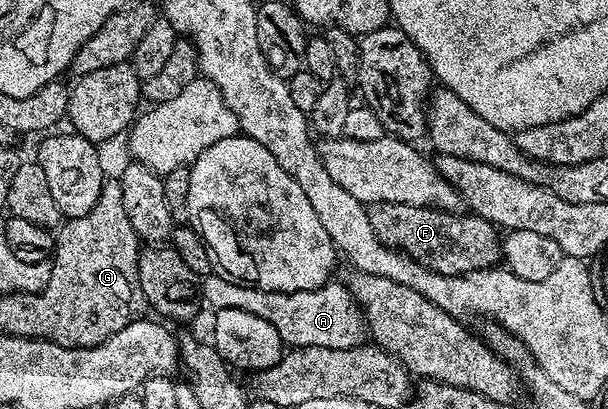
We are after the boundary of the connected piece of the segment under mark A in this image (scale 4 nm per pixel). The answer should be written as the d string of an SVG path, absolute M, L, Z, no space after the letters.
M209 274L202 280L202 300L207 307L209 304L212 310L233 308L258 314L258 318L266 318L266 322L270 322L270 326L278 330L285 345L292 348L326 346L330 350L350 350L361 347L366 340L363 311L352 291L348 289L347 283L336 283L329 282L314 290L271 292L229 280L223 274Z

